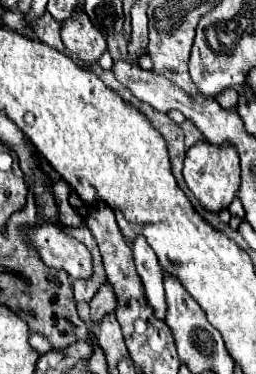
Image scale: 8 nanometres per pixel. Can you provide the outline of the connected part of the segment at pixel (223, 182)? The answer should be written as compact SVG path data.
M208 141L194 143L184 161L184 179L190 191L200 199L200 203L210 211L226 209L236 197L240 185L240 159L234 145L210 145Z

